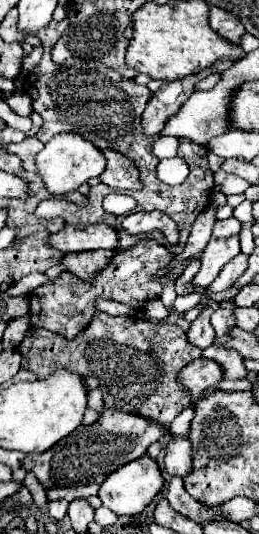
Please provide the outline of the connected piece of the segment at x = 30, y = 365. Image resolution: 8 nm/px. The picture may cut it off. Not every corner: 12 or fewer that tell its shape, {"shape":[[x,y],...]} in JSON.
{"shape":[[95,313],[73,341],[31,327],[21,367],[61,367],[105,407],[169,427],[197,357],[179,325]]}

